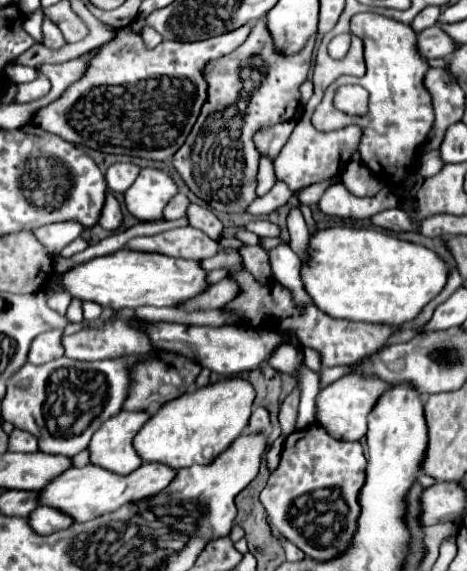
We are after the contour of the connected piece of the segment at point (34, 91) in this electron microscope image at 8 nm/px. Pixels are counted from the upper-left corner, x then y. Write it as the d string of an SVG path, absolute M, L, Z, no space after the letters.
M38 74L38 78L30 84L18 84L18 94L16 94L16 102L18 104L26 104L26 102L34 102L42 96L46 96L50 92L50 80L44 74Z

